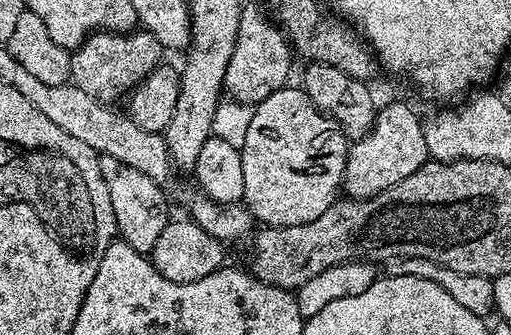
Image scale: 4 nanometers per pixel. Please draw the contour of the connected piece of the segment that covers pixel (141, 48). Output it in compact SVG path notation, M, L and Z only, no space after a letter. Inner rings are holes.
M140 28L127 34L110 34L98 32L90 34L76 50L70 53L71 72L69 81L75 88L87 92L87 96L95 96L95 100L106 104L117 104L136 86L141 85L147 75L162 65L163 47L155 36Z

